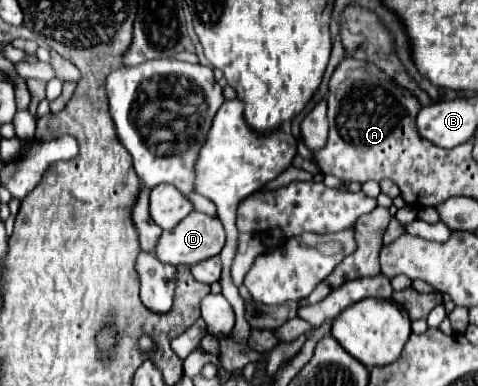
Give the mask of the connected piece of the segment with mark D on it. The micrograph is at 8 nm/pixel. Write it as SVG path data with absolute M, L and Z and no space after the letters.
M192 211L172 231L162 233L160 243L156 247L156 257L162 263L170 263L170 265L194 265L194 263L200 263L204 259L218 255L224 247L224 241L226 241L226 235L224 235L224 227L218 217Z

